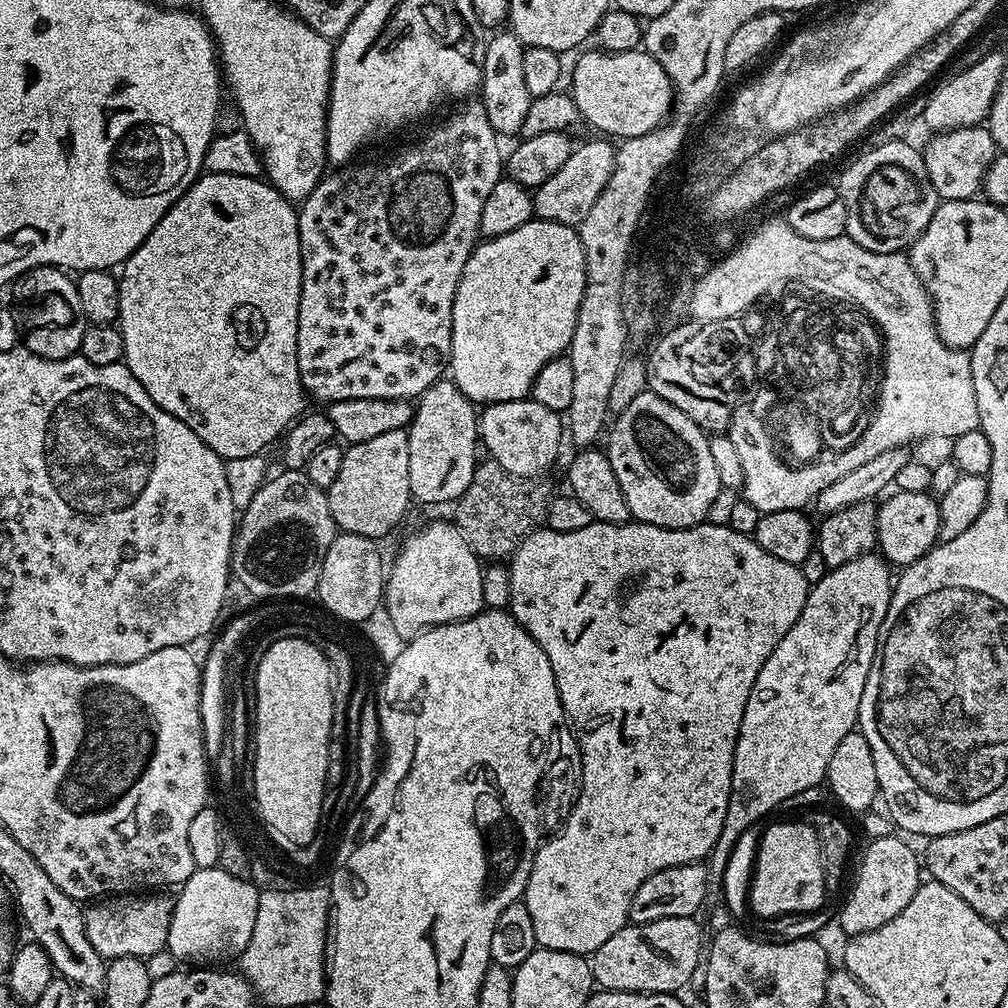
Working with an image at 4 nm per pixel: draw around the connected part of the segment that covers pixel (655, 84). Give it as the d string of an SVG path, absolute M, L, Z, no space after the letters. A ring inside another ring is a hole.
M581 51L572 68L570 95L585 125L593 124L597 133L608 138L627 138L646 134L669 119L674 103L672 83L649 52L595 51Z

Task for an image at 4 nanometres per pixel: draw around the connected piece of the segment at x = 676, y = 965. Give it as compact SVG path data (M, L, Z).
M696 916L682 918L658 918L654 922L634 924L629 922L618 934L613 934L596 952L591 953L593 981L601 989L610 992L671 992L679 993L679 988L688 984L692 975L697 975L702 964L702 944L700 948L700 924Z

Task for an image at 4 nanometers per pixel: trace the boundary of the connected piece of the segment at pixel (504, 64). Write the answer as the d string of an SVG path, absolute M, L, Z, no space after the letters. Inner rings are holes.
M510 30L497 31L493 36L496 37L493 40L491 37L484 45L484 65L478 100L484 105L486 118L494 131L501 137L512 135L515 137L519 133L522 122L526 122L526 110L530 110L534 99L530 90L526 90L522 70L522 54L525 47Z

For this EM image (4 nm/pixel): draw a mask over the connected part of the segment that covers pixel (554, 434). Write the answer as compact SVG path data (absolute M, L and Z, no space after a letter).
M525 398L489 404L479 413L478 436L482 448L495 460L501 473L510 476L540 478L556 460L560 452L560 439L565 439L561 413L546 410L542 402Z

